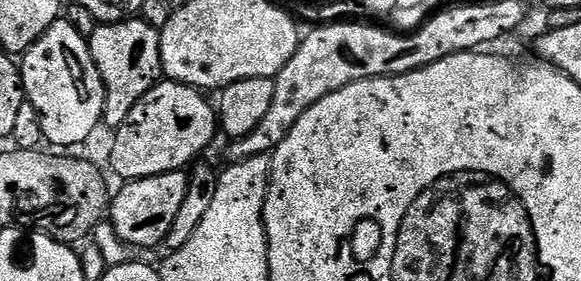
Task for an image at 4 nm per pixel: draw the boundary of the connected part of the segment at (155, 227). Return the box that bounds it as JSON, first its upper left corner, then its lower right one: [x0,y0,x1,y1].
[110,170,189,249]

